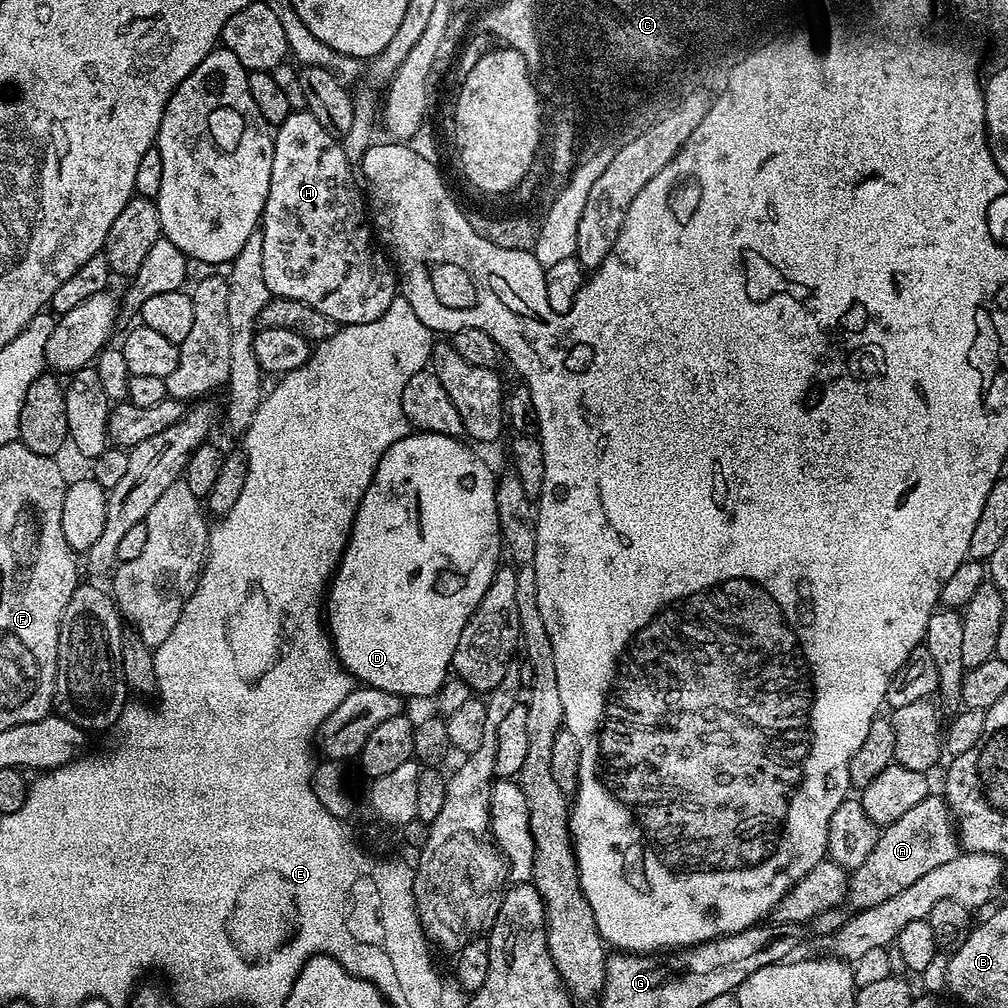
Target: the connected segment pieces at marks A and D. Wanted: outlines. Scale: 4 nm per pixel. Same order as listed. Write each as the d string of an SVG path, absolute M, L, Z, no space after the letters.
M929 794L898 818L898 822L887 825L876 840L874 850L862 866L851 869L846 889L846 900L853 909L859 910L878 906L886 898L906 890L922 878L922 874L934 870L934 866L943 866L958 855L958 832L954 827L954 817L945 801L939 795Z
M416 430L403 436L398 442L394 442L394 446L390 446L386 454L382 454L378 462L378 470L374 470L374 478L356 511L352 532L348 535L348 545L344 547L340 564L336 567L336 575L332 577L326 593L326 627L329 636L332 637L336 657L339 658L341 666L361 685L386 690L401 698L409 698L408 696L432 698L450 675L458 638L462 638L462 630L466 630L466 622L470 622L478 602L482 602L482 594L486 594L497 568L502 564L500 560L502 541L498 510L495 508L498 480L496 476L492 477L487 462L475 450L477 451L471 443L465 442L461 437Z

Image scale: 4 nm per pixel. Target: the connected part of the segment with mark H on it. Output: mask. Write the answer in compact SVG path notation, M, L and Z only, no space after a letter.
M306 110L292 111L274 132L269 196L258 227L262 234L262 278L266 278L272 295L306 302L306 306L322 310L326 318L340 326L382 318L398 295L397 273L374 239L366 200L358 180L356 185L352 177L352 168L354 172L353 161L346 158L343 143L328 132L314 114Z

